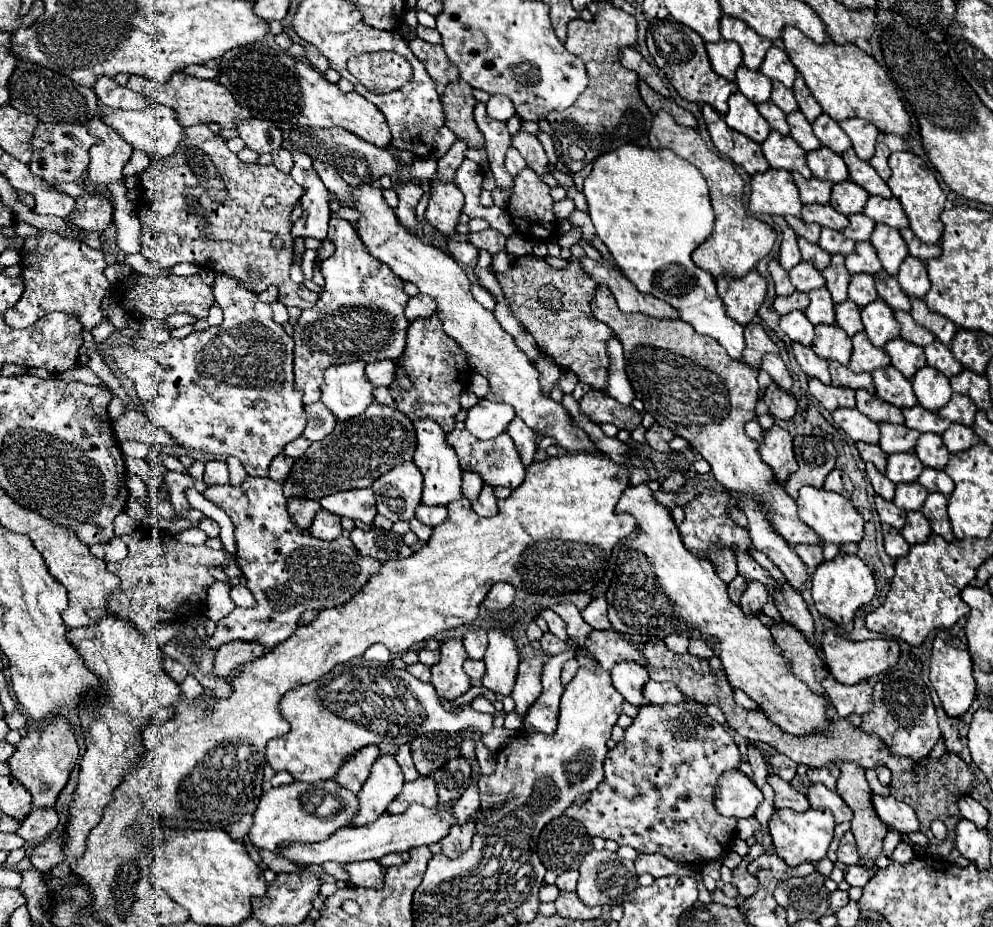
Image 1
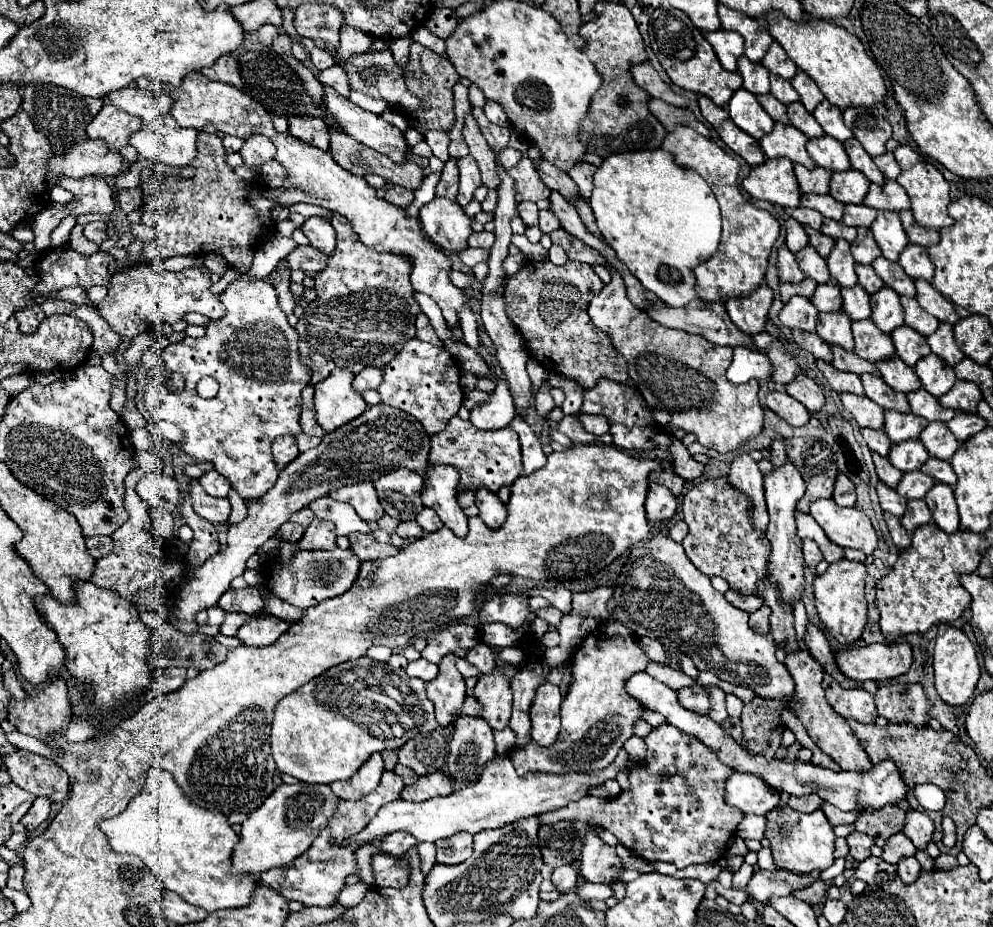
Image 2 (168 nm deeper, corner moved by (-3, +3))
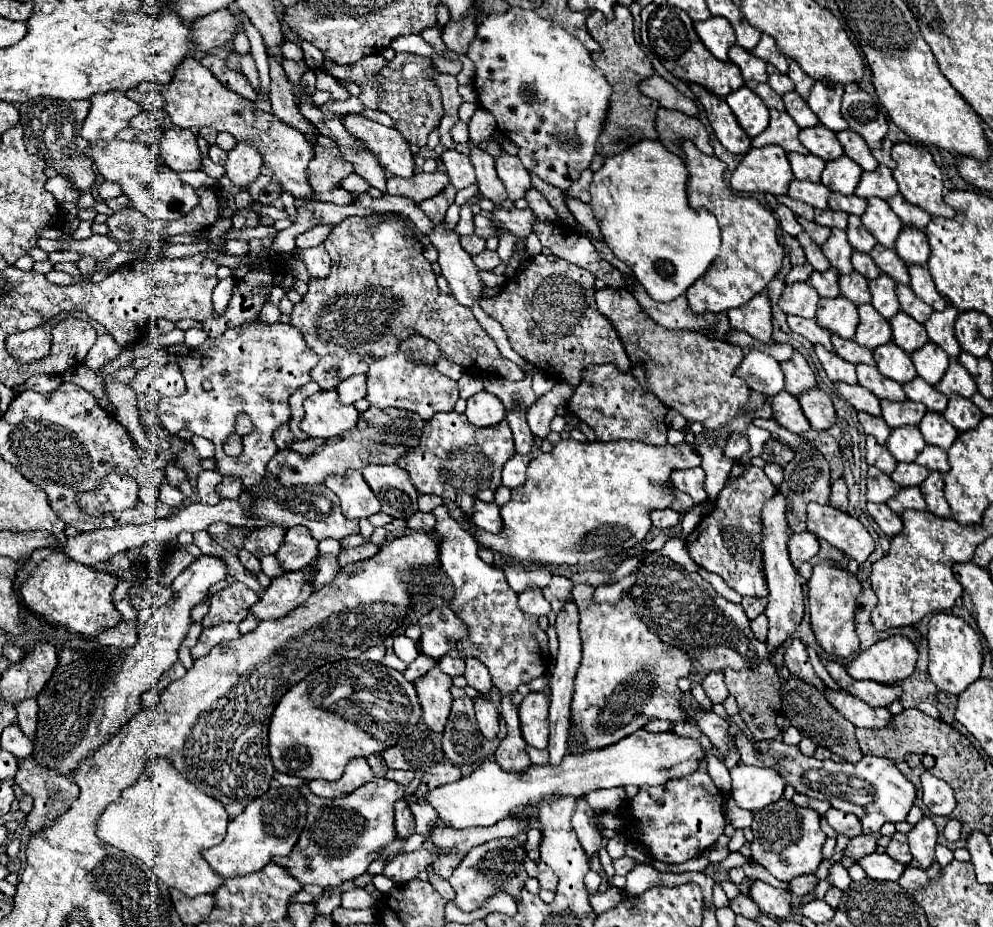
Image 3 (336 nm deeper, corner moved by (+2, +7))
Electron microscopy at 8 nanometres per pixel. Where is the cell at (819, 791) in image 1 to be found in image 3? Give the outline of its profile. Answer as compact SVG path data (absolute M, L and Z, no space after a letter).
M831 807L823 817L825 817L825 821L827 821L837 833L845 833L847 837L857 837L857 835L863 833L863 831L861 831L861 823L859 823L857 815L853 815L853 813L843 813L843 811Z

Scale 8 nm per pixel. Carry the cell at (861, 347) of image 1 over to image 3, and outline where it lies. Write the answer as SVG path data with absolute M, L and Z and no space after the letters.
M869 303L859 305L859 325L857 325L855 341L867 349L875 349L891 341L889 321L881 317Z

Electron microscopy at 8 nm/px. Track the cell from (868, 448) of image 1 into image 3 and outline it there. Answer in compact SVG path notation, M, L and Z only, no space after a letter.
M859 413L859 421L863 425L865 435L873 435L879 445L885 445L891 429L885 425L885 421L881 417L869 417L867 413Z

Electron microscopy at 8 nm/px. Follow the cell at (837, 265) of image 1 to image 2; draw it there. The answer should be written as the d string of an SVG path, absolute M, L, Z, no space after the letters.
M838 239L834 249L830 251L828 259L828 269L832 273L832 277L842 285L842 287L854 287L856 281L856 271L854 271L854 259L850 253L850 243Z

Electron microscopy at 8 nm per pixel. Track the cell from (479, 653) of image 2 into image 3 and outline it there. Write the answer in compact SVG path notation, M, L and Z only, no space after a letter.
M465 659L467 663L467 671L465 671L465 679L471 687L475 687L479 693L489 693L491 691L491 677L489 671L485 669L485 665L481 665L479 659Z

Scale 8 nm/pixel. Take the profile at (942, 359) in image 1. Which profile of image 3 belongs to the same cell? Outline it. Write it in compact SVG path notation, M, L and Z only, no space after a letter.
M947 305L945 311L935 311L927 321L925 321L925 329L929 335L929 341L937 343L951 359L957 359L961 353L961 347L957 345L957 339L953 335L953 323L957 317L957 309L953 309L951 305Z

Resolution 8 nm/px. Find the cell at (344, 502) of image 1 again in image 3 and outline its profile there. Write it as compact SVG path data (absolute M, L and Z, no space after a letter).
M361 473L329 477L329 481L325 481L325 485L339 497L343 515L347 519L371 517L373 513L381 511L381 503L377 501L377 497L373 497L373 491L363 481Z

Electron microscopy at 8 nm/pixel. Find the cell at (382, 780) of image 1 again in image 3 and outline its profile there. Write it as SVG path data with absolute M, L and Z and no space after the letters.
M373 779L351 795L329 801L303 787L309 801L307 825L293 847L293 853L289 853L289 857L273 857L273 863L283 865L291 877L301 881L301 885L337 887L347 879L357 879L367 871L369 863L375 861L377 851L395 839L393 807L395 801L405 797L405 791L405 785L397 785L395 781Z

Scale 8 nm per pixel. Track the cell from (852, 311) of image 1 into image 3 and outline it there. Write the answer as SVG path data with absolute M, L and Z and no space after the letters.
M857 271L839 277L839 287L841 287L841 295L847 297L849 301L853 301L855 305L861 303L871 303L871 295L867 289L867 279L861 277Z

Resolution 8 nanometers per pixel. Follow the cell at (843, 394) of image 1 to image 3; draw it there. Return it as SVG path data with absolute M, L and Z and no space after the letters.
M815 345L815 353L827 373L827 377L837 383L837 381L843 381L843 383L849 383L849 385L855 385L857 383L857 375L855 375L855 365L847 363L847 361L841 361L835 353L827 351L823 345Z

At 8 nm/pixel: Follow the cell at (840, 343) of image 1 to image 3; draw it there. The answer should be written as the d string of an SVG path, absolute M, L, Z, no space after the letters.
M845 297L819 299L815 319L817 319L819 327L823 327L843 339L853 339L857 323L859 323L857 307Z

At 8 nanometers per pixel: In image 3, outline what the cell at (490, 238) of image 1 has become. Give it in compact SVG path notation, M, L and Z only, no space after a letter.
M473 233L473 235L461 237L461 245L463 245L463 249L465 249L469 255L477 255L477 253L481 253L481 251L485 249L485 239Z

